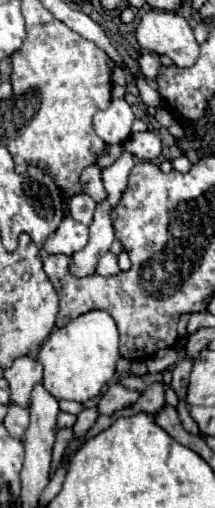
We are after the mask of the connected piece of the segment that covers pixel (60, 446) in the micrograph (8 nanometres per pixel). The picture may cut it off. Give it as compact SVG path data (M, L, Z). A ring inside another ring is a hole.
M65 428L58 430L56 435L56 440L53 446L52 451L52 461L51 461L51 469L50 469L50 478L52 478L56 472L58 465L61 462L64 451L71 440L73 435L72 428Z

